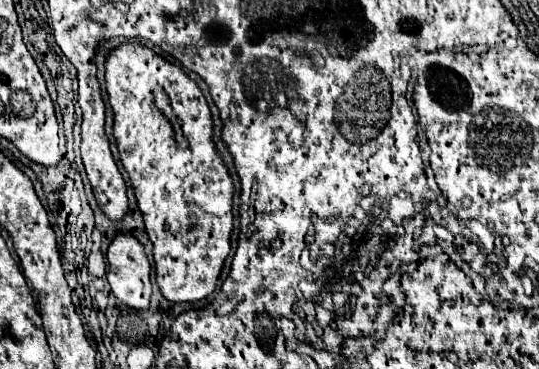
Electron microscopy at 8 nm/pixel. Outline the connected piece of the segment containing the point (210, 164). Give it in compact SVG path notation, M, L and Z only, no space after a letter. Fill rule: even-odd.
M129 41L111 51L105 63L105 81L109 103L115 113L113 135L117 139L121 163L129 173L129 179L135 189L139 211L145 219L145 231L153 243L153 259L155 259L155 277L161 293L175 303L181 301L199 301L213 293L217 285L217 277L221 273L223 261L231 251L231 231L233 231L233 193L235 185L229 175L229 169L221 155L217 153L217 145L213 141L213 119L207 99L193 79L185 75L185 71L163 57L159 57L153 49ZM159 85L169 97L169 103L181 121L183 137L189 147L179 149L171 123L154 105L153 87Z

